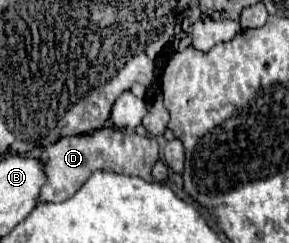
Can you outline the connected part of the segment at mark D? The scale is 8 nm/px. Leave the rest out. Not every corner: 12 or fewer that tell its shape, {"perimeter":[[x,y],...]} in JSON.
{"perimeter":[[118,128],[44,148],[42,202],[68,200],[96,170],[152,182],[154,136]]}

